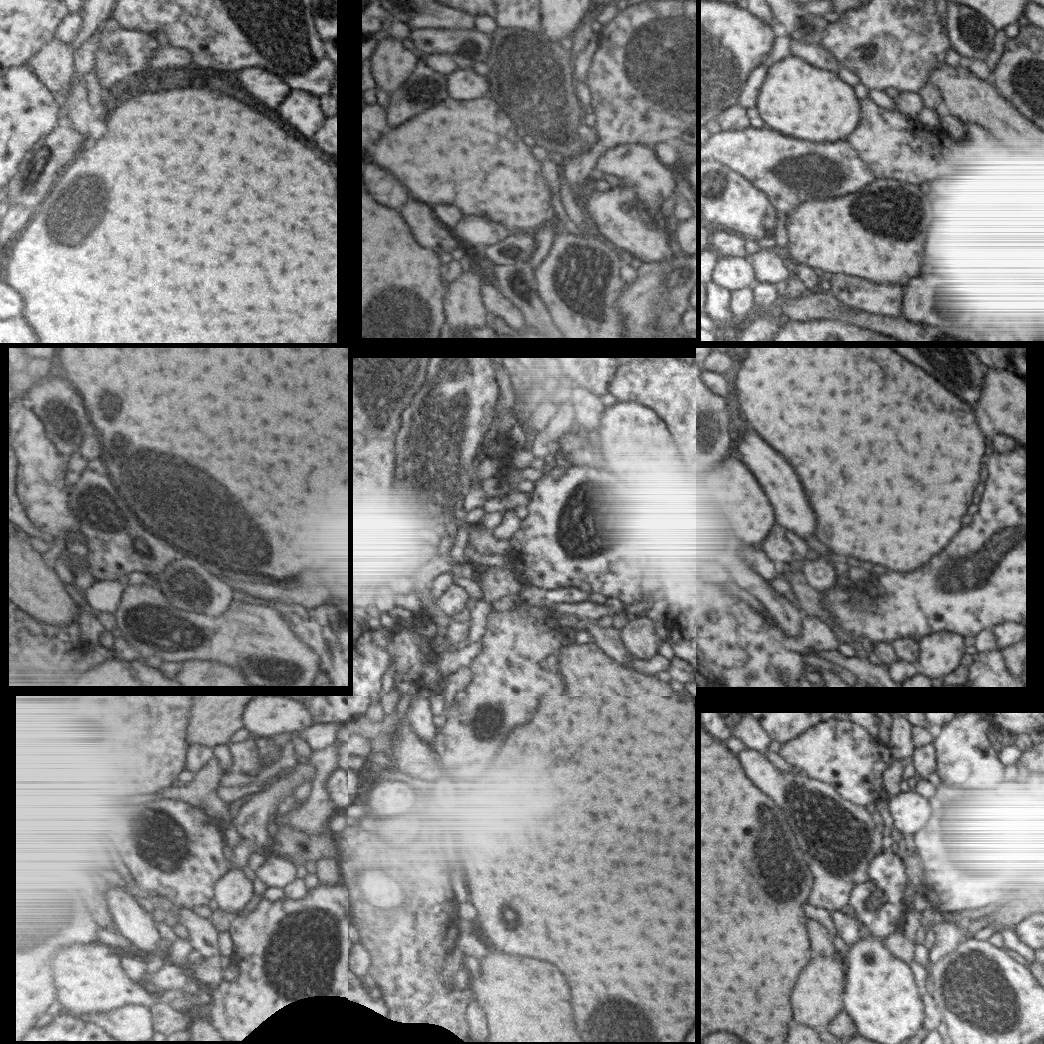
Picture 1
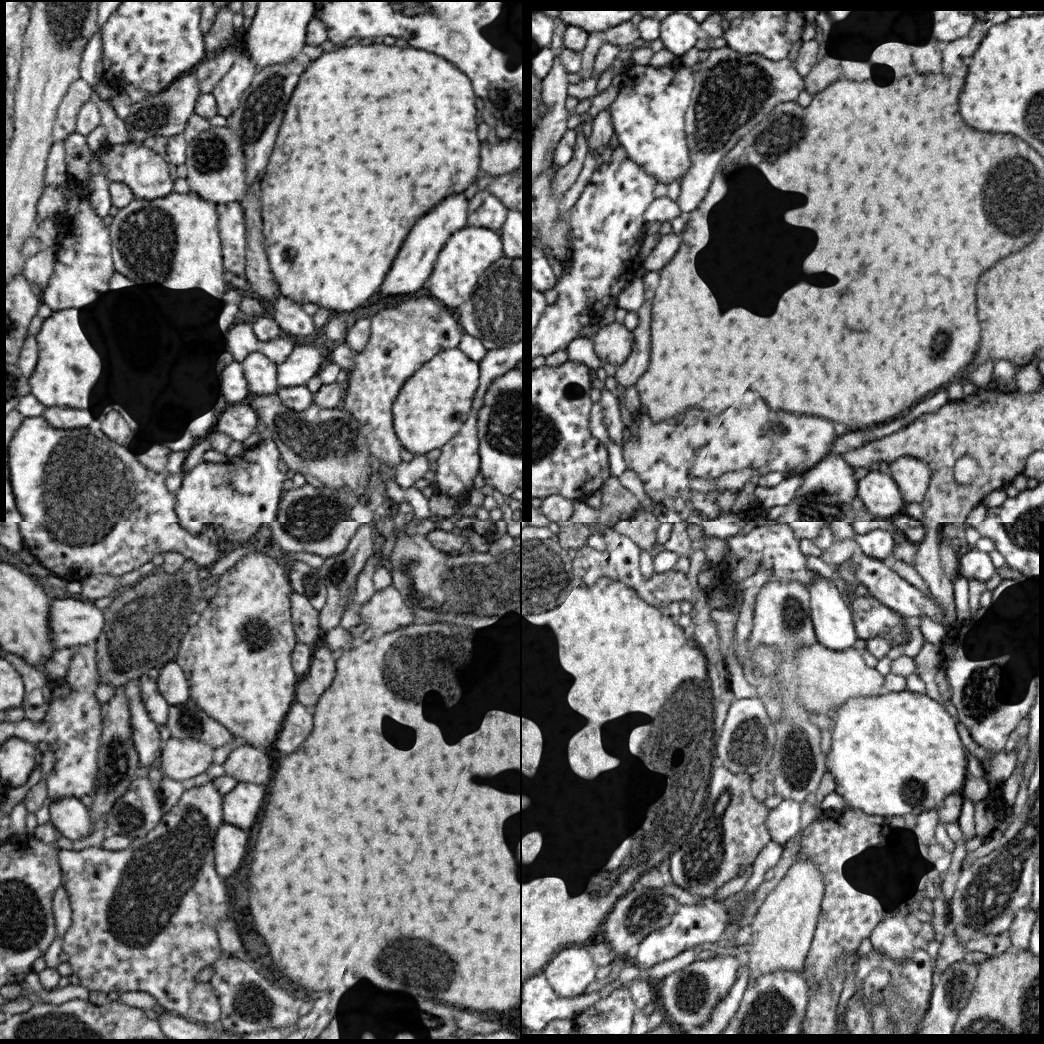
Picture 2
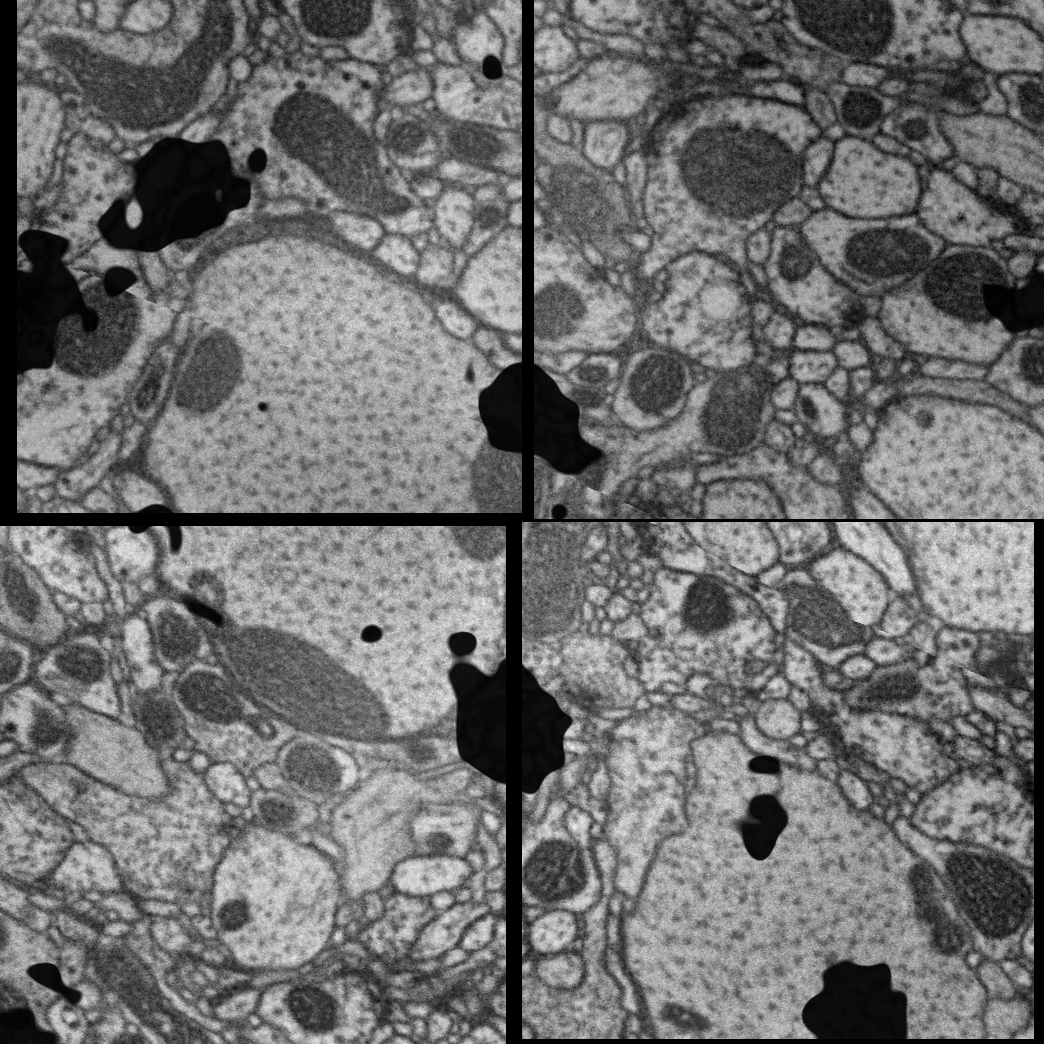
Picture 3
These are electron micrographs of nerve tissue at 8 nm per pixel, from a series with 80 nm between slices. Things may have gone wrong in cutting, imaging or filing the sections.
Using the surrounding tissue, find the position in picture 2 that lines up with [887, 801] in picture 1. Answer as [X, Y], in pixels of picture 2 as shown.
[678, 59]

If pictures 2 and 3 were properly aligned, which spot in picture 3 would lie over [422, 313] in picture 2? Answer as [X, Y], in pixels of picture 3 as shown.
[815, 533]

